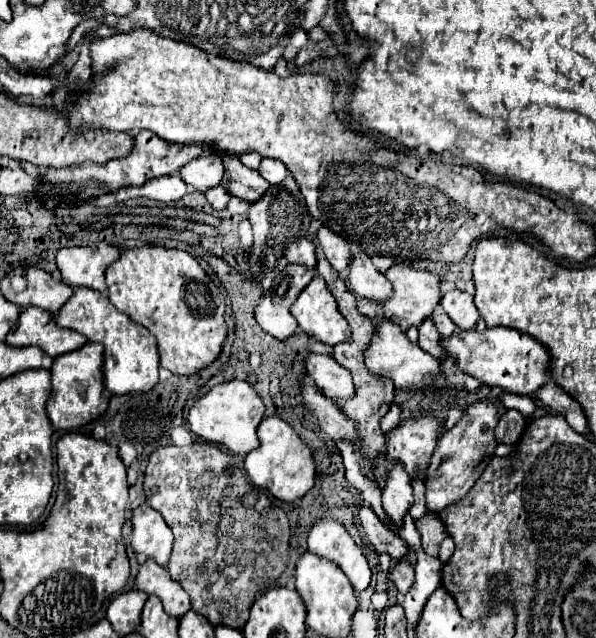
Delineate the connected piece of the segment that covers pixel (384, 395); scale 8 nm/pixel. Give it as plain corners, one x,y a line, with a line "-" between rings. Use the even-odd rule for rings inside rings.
314,240
316,248
318,248
318,274
326,280
328,284
328,290
332,292
332,296
336,298
338,302
338,308
342,312
342,316
348,320
350,328
352,328
352,336
346,340
346,344
338,344
334,346
334,360
338,364
342,364
346,370
350,370
352,378
354,378
354,386
356,386
356,392
354,392
354,398
346,400
344,404
340,404
340,410
356,424
356,440
336,440
336,448
340,450
340,456
344,460
344,466
346,466
346,482
350,482
362,496
362,500
374,510
374,514
378,514
378,518
382,518
382,522
386,522
386,526
390,526
396,534
398,534
398,528
390,522
390,518
386,516
386,510
382,506
382,490
378,486
378,480
376,480
376,464
382,462
386,458
386,440
384,440
384,434
380,430
380,420
382,416
390,410
392,402
394,402
394,384
390,384
390,380
384,380
384,378
378,378
378,376
372,376
364,364
364,356
362,356
362,350
364,346
368,344
370,340
370,334
372,334
372,324
370,324
370,318
362,316
356,308
356,296
348,290
346,282
338,278
338,272
328,264
324,252
320,250
318,242
-
362,462
368,462
370,464
370,472
364,474
362,472

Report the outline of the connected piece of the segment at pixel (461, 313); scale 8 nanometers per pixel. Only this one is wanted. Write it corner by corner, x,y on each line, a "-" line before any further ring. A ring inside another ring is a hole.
462,290
446,292
440,300
440,306
446,310
450,320
454,320
454,324
460,330
474,328
476,320
480,318
480,314
472,302
472,296
468,292
462,292

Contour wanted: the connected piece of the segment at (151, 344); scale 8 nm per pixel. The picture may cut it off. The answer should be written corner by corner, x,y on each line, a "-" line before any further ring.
78,288
70,300
60,308
56,324
60,328
70,328
82,332
88,342
98,342
104,346
102,376
104,386
112,394
140,394
148,392
158,382
158,350
156,338
144,326
138,326
124,312
118,312
106,294
94,292
90,288

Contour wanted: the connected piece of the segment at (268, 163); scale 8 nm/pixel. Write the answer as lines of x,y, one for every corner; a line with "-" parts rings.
264,158
262,164
260,164
260,170
264,180
268,180
270,184
278,184
278,182
284,182
286,176
290,176
288,168
284,162
278,162
278,160
272,160
272,158

